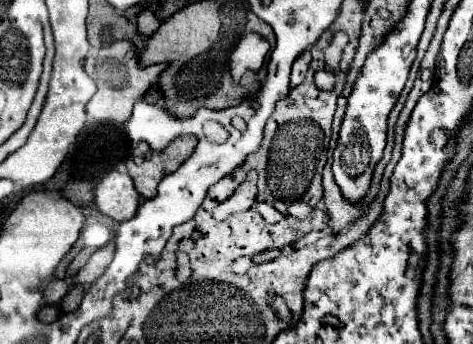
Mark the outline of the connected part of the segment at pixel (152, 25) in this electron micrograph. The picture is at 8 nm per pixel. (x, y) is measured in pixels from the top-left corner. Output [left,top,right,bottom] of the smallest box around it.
[137,11,161,37]

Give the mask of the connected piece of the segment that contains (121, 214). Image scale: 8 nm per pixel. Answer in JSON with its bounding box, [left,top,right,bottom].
[95,169,141,221]

